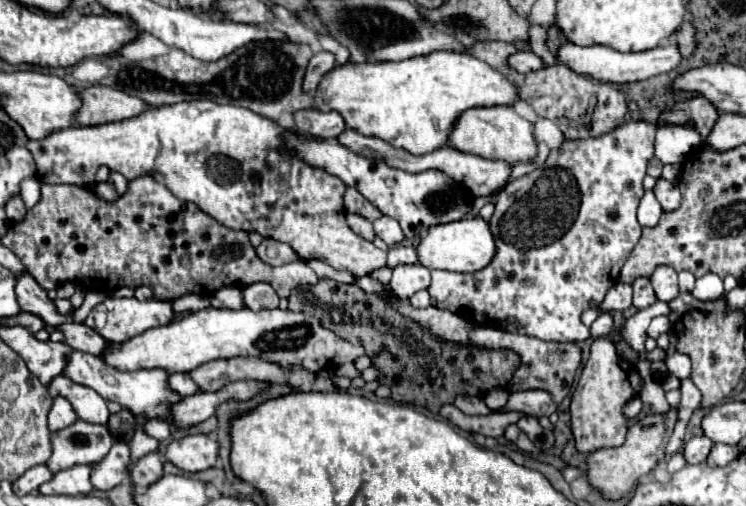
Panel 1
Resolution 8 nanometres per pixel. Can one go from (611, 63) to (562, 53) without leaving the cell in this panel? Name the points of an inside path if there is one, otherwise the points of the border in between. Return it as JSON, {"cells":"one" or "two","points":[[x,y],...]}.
{"cells":"one","points":[[588,54]]}

